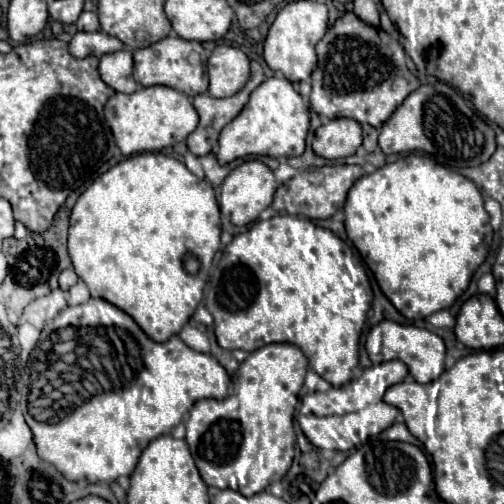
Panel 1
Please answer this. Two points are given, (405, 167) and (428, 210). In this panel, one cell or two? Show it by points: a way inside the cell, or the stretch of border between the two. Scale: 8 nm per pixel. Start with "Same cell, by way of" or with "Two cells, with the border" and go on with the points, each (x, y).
Same cell, by way of (413, 189)

